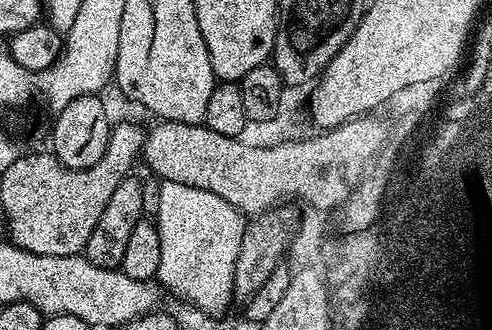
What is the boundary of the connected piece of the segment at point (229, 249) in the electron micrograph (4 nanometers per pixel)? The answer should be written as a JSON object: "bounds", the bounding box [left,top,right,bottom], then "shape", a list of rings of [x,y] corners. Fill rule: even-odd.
{"bounds":[154,181,246,300],"shape":[[[163,181],[159,190],[159,210],[154,216],[161,241],[157,283],[167,293],[169,291],[173,299],[178,300],[182,294],[186,294],[186,284],[224,284],[233,280],[234,263],[238,258],[238,249],[241,248],[246,221],[238,220],[240,216],[240,211],[212,192],[175,184],[173,181]]]}

